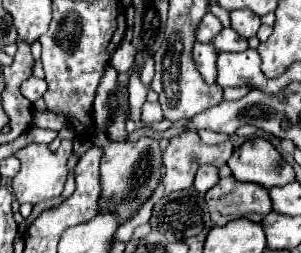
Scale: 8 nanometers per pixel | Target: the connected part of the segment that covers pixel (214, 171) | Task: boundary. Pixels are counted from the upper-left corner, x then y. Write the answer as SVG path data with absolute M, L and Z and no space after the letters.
M200 166L198 172L196 172L196 178L194 178L194 188L204 194L208 192L218 180L218 168L214 166Z

